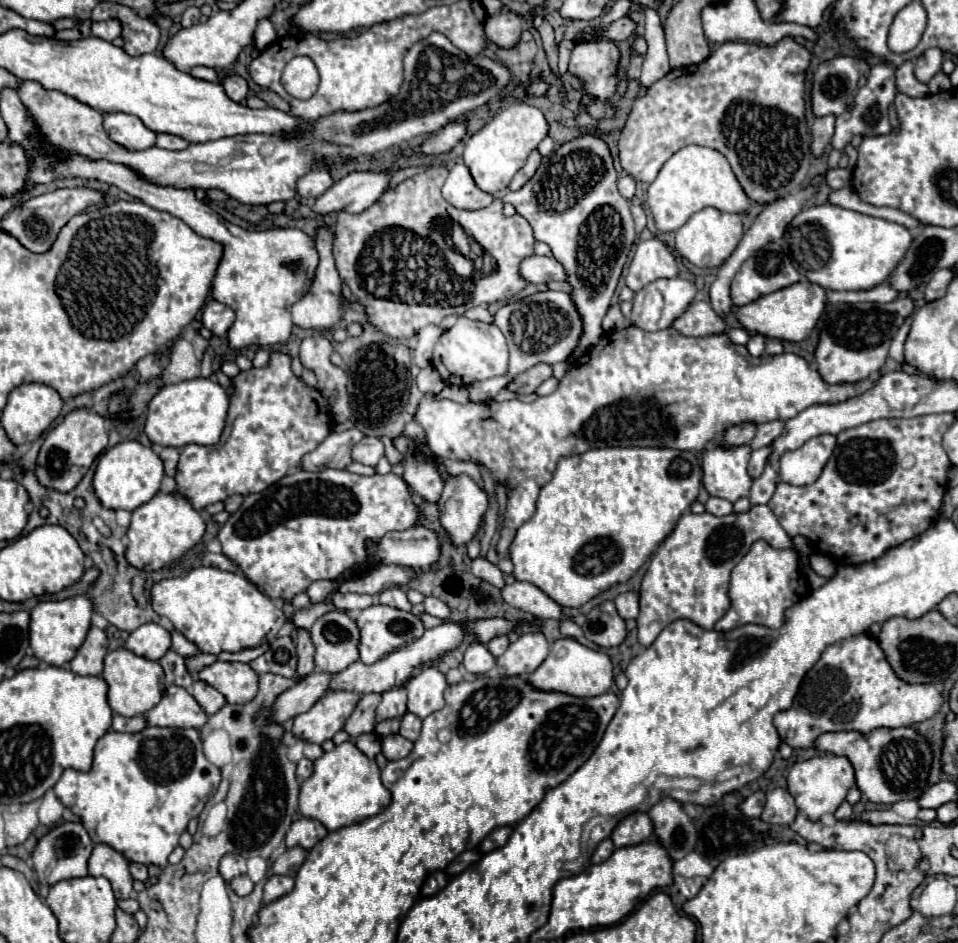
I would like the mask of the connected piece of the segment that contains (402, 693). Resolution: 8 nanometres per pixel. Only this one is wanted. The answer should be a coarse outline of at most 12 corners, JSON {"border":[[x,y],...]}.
{"border":[[394,688],[382,694],[376,720],[406,714],[406,690]]}

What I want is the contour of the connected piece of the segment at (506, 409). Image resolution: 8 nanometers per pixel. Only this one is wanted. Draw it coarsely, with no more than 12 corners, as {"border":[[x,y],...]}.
{"border":[[606,332],[550,396],[426,394],[434,454],[508,494],[498,556],[562,456],[700,452],[866,392],[726,332]]}

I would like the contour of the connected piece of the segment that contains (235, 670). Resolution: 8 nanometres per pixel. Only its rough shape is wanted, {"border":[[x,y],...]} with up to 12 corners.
{"border":[[216,660],[198,680],[228,704],[250,702],[258,674],[242,662]]}

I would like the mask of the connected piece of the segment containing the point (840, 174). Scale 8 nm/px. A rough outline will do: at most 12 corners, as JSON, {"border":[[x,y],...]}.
{"border":[[846,168],[828,170],[826,184],[832,190],[848,186],[852,172]]}

